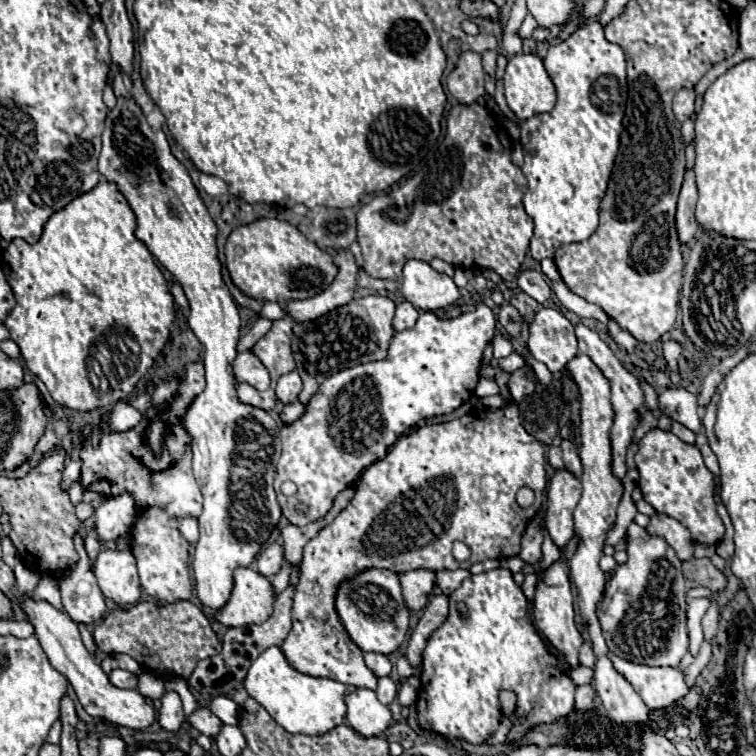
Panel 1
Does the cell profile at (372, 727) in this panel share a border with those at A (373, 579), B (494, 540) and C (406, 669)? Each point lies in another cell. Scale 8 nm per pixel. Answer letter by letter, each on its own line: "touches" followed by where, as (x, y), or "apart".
A: apart
B: touches (364, 687)
C: apart

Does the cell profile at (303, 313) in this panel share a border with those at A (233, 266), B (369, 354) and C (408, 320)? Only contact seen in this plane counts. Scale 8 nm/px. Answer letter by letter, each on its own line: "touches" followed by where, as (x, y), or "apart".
A: touches (325, 287)
B: touches (325, 313)
C: apart

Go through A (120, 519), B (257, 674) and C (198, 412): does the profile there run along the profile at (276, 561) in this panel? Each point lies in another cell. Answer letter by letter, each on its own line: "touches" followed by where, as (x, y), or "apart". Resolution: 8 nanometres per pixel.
A: apart
B: apart
C: touches (258, 552)

